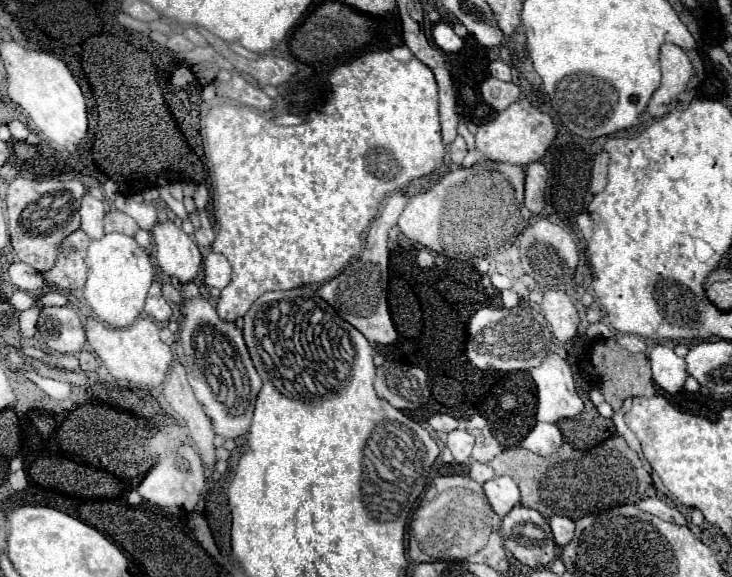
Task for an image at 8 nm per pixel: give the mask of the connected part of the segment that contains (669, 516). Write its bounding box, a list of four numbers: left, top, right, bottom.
[636,498,686,526]

